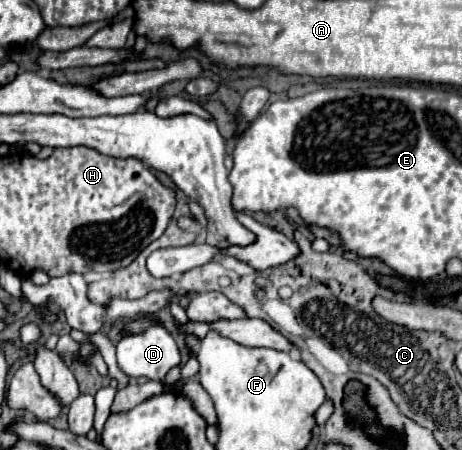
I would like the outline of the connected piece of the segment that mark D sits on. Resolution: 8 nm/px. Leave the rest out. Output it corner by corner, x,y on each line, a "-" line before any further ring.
155,325
143,335
123,337
117,343
117,363
129,377
163,381
167,371
181,363
181,353
173,335

